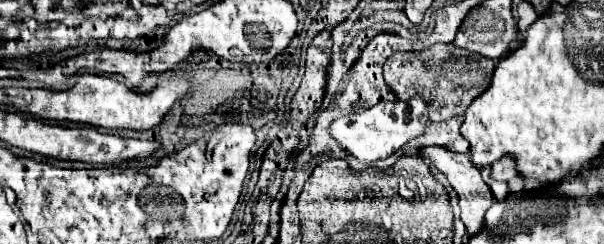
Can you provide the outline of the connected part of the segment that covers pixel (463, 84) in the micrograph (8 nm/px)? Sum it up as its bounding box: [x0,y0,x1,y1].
[384,43,494,120]

